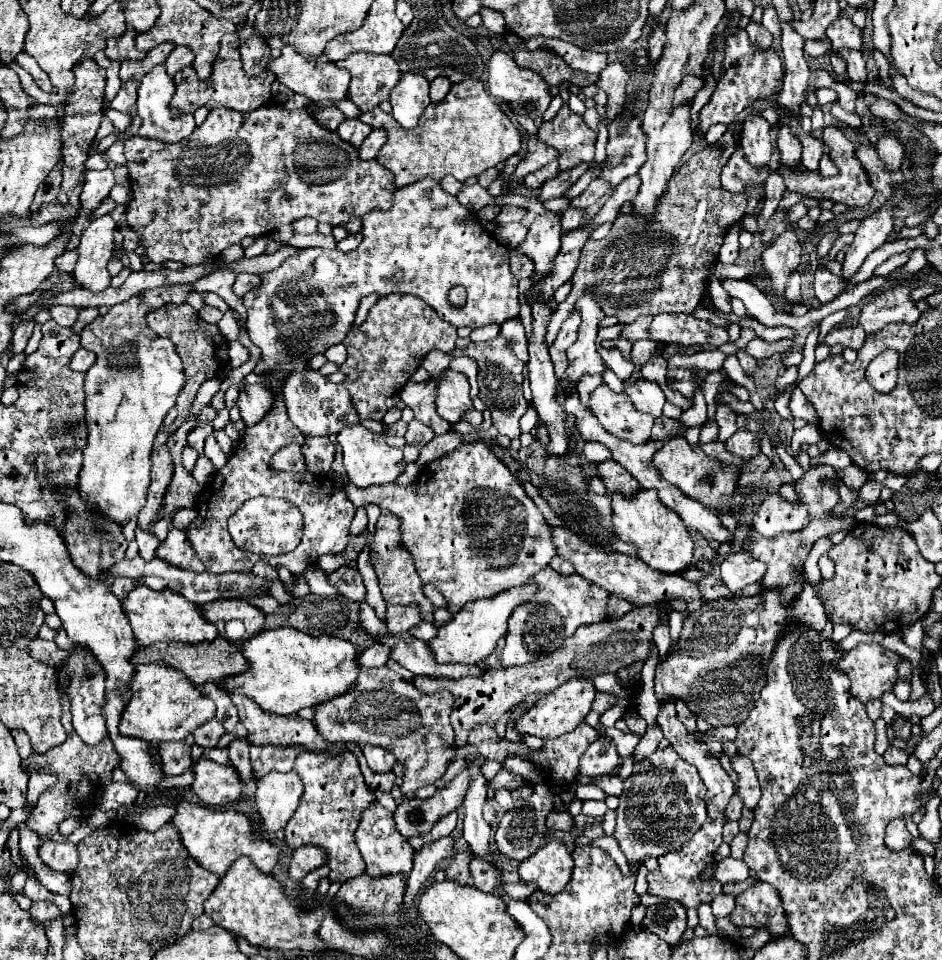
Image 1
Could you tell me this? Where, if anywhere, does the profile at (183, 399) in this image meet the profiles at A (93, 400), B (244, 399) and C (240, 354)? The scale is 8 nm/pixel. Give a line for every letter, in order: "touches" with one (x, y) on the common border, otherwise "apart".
A: touches (172, 342)
B: apart
C: touches (228, 355)

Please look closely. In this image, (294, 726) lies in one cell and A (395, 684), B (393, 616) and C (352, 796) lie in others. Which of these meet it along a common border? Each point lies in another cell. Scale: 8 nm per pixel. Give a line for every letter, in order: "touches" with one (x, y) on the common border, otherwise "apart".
A: touches (320, 733)
B: apart
C: touches (317, 750)

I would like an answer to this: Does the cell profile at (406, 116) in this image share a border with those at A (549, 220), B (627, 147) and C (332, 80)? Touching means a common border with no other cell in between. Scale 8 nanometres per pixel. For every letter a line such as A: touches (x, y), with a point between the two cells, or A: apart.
A: apart
B: apart
C: apart

